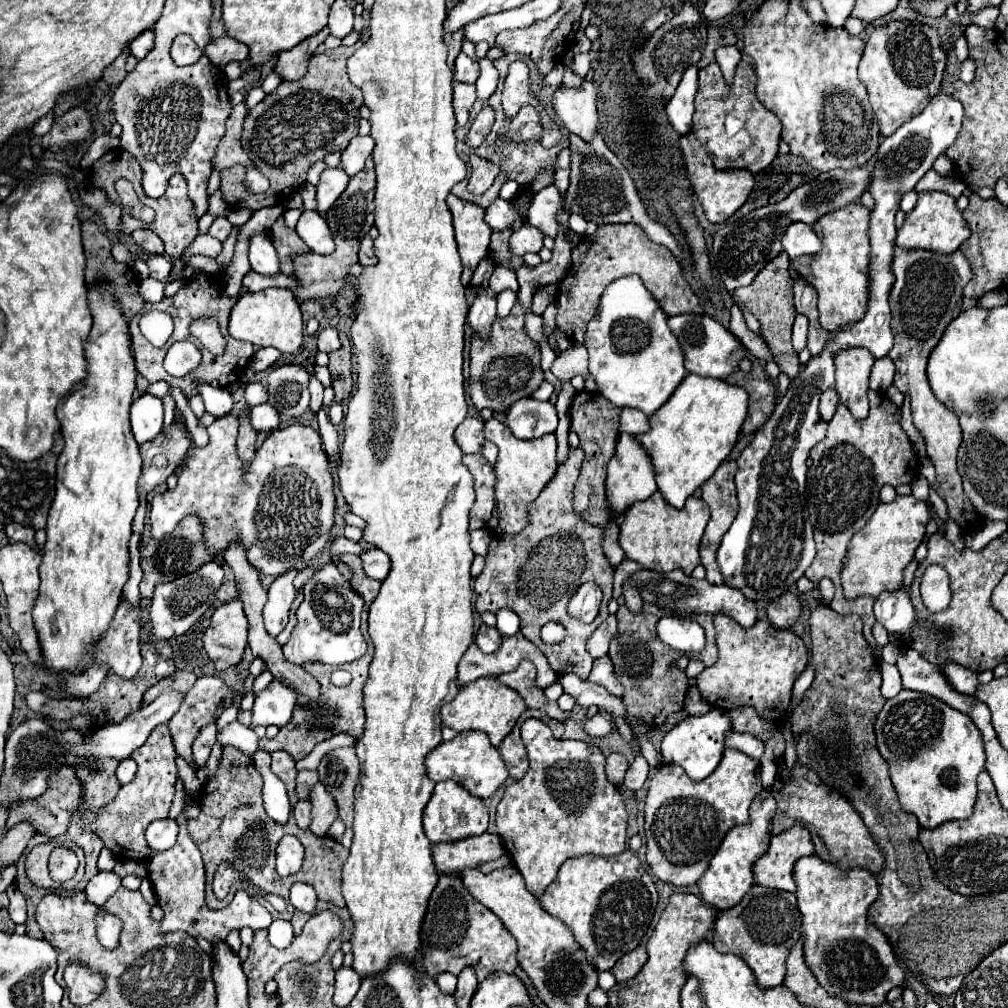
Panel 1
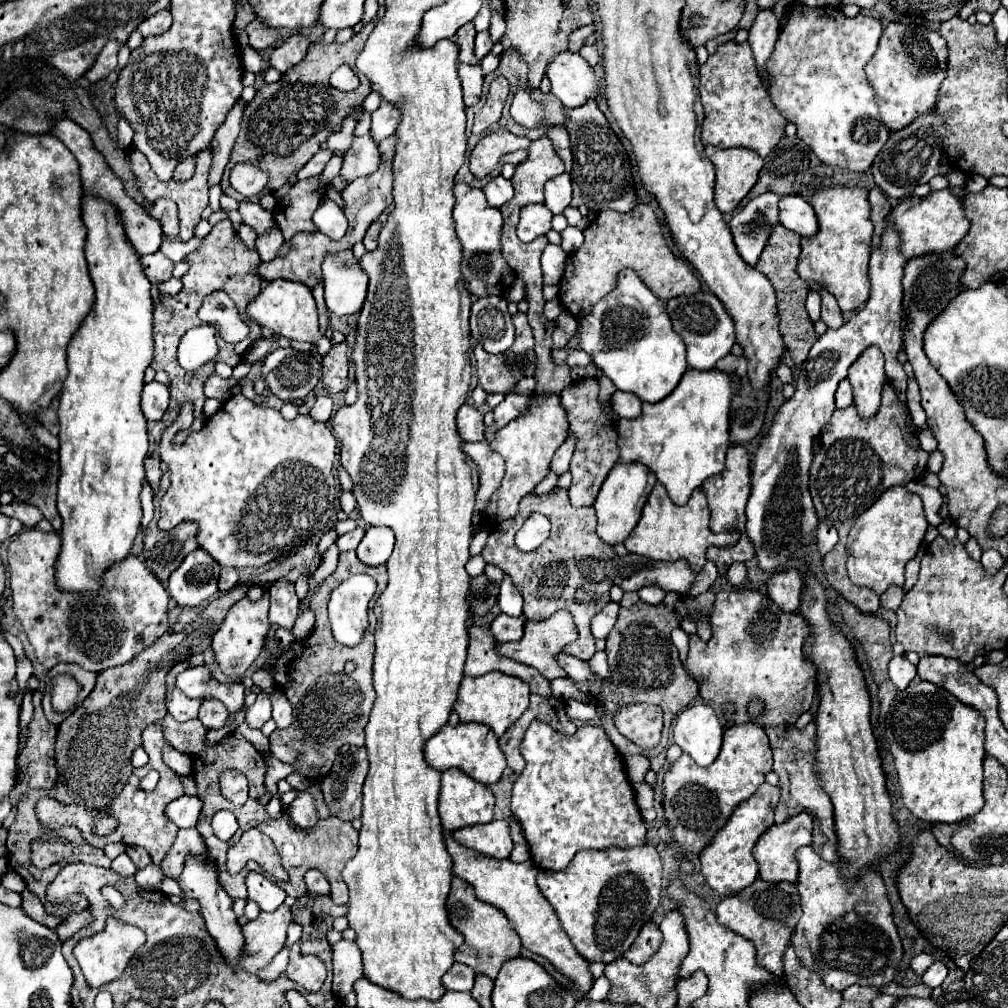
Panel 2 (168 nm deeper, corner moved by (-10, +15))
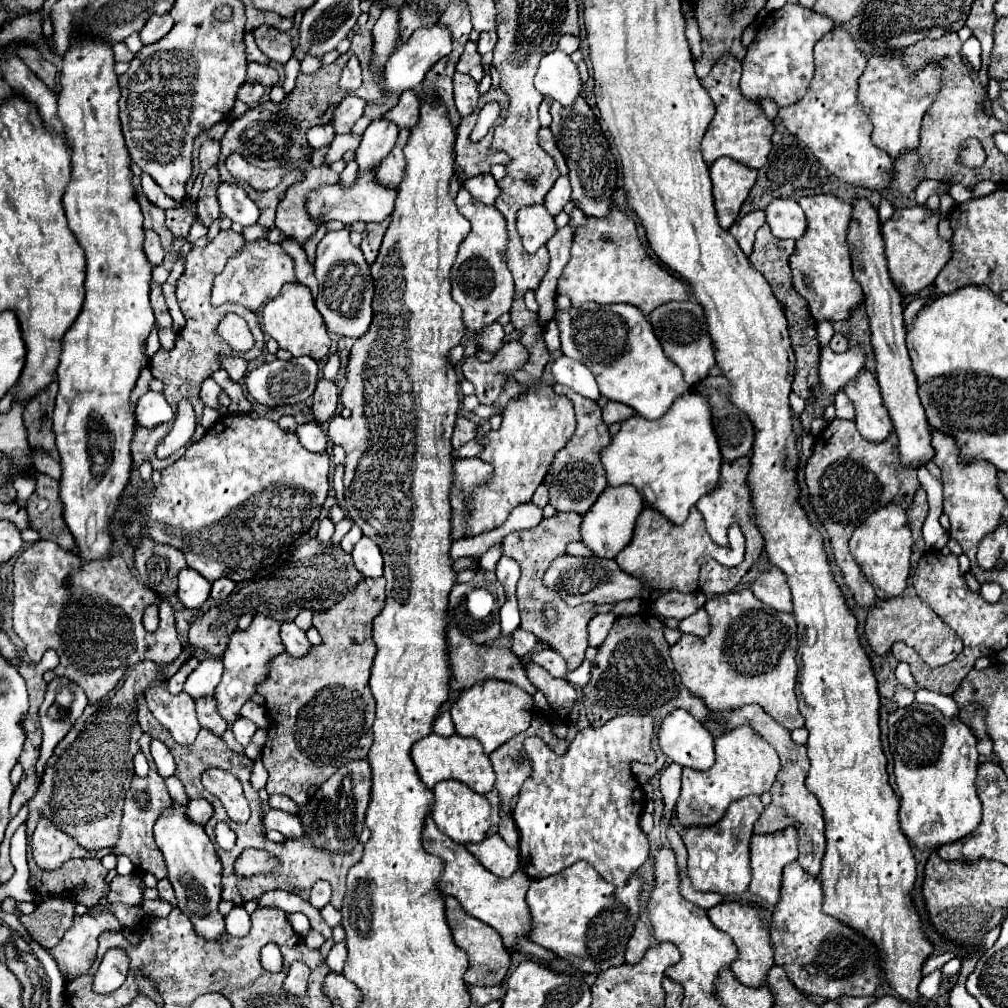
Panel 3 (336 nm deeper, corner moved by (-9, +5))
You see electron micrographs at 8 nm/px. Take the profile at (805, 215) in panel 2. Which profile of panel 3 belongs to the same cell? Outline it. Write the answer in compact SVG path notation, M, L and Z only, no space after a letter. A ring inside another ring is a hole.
M772 200L764 210L766 224L770 226L776 238L792 238L798 240L806 230L806 218L802 208L794 200Z

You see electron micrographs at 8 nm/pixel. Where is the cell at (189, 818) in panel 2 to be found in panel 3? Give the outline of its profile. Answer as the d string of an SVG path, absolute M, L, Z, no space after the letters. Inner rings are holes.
M190 800L188 802L188 818L198 824L206 824L214 814L214 808L208 800Z

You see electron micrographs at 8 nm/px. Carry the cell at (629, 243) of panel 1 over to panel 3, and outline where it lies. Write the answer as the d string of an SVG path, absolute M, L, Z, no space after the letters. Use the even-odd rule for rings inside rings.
M612 208L604 218L588 217L588 230L576 226L572 258L566 264L562 278L558 280L558 294L568 294L574 306L584 302L598 304L632 304L644 314L670 300L686 300L688 288L682 280L668 274L656 264L634 234L634 220L624 212Z

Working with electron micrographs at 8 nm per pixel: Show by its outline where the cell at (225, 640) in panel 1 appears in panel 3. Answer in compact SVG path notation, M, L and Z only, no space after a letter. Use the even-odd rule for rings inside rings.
M260 614L254 616L252 624L244 632L234 632L228 644L224 660L224 674L216 688L216 702L218 712L226 722L236 722L240 718L240 708L256 694L256 686L268 678L268 666L274 656L284 652L284 644L280 640L280 624L272 618L262 618Z

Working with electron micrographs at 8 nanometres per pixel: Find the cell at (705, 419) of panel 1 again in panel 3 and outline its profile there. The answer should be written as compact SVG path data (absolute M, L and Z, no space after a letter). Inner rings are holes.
M684 394L676 398L670 410L658 420L644 420L640 416L632 416L622 422L622 428L612 436L612 442L600 452L602 464L608 476L608 486L634 486L644 500L644 506L652 506L662 516L666 516L672 524L682 524L688 518L690 508L708 492L712 492L720 478L722 456L718 450L718 442L714 438L714 430L710 426L710 406L706 406L706 398L698 398L698 394Z

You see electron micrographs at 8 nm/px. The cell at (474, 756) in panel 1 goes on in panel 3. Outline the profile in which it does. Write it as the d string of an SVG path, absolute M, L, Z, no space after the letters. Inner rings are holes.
M432 732L412 746L410 756L414 760L418 774L420 774L420 780L430 790L438 782L450 780L450 778L464 782L468 788L472 788L478 794L486 794L494 788L494 770L490 766L490 758L484 754L482 744L476 738L464 738L464 736L458 736L458 734L444 738L444 736L438 736L438 734Z

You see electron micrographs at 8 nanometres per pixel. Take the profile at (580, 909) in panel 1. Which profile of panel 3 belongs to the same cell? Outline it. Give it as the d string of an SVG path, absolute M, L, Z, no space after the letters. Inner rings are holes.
M576 862L560 874L532 880L526 892L526 904L532 916L528 940L554 952L580 972L600 974L612 966L624 964L624 950L634 922L640 918L642 880L638 874L624 888L610 886L588 862Z

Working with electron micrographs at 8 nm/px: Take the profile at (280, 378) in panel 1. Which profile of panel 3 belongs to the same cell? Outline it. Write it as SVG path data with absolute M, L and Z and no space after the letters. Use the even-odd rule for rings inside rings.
M300 356L300 358L290 358L290 360L274 360L270 364L262 364L256 370L250 370L244 376L244 386L248 390L248 396L256 400L258 404L278 408L286 404L296 404L304 402L314 394L318 382L318 364L312 358Z

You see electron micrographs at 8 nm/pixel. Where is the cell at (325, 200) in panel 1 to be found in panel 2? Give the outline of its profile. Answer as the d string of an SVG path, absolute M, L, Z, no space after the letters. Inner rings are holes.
M369 134L355 138L351 148L343 154L343 164L341 164L341 172L339 176L347 182L353 182L359 176L367 176L371 172L375 172L377 164L379 164L379 150L377 144L371 140Z

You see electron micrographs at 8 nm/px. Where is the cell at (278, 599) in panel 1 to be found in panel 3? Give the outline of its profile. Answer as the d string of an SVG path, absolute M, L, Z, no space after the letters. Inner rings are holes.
M294 622L282 624L280 634L282 634L282 642L284 642L284 646L286 646L286 652L288 652L290 656L294 656L294 658L304 658L306 654L310 654L312 644L308 642L306 632L300 630Z

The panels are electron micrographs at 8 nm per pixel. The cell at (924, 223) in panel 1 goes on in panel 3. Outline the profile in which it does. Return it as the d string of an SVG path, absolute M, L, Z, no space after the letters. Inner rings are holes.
M916 206L896 210L894 216L882 224L882 238L886 244L884 254L890 268L890 278L896 284L898 292L904 296L916 296L924 288L932 286L952 256L950 242L938 236L938 218L940 214L930 214L922 206Z

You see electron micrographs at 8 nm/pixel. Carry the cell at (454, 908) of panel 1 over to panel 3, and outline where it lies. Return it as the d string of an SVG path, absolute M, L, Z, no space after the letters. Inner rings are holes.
M444 898L444 906L446 906L446 920L448 920L448 926L452 930L454 944L458 948L462 948L470 958L470 968L464 974L464 982L470 986L500 986L506 972L508 972L508 966L510 966L510 952L502 944L500 934L494 928L486 926L484 922L470 918L462 910L462 906L458 906L454 902L454 898Z

